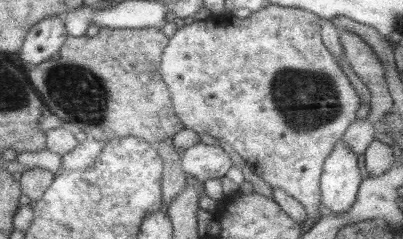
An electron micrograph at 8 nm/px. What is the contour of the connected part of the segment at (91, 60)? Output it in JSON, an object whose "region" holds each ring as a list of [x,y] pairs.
{"region":[[[156,27],[103,28],[94,37],[69,36],[59,50],[58,60],[41,62],[26,72],[33,87],[38,90],[42,103],[74,131],[85,132],[91,138],[106,142],[113,138],[138,137],[156,145],[185,128],[174,112],[171,94],[161,73],[161,58],[168,43],[168,36]]]}

